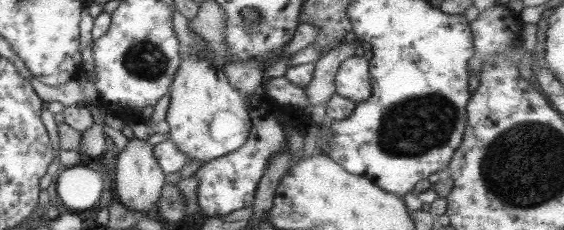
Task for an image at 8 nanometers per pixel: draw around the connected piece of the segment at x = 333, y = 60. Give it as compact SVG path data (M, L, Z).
M342 41L314 64L312 82L305 89L312 106L325 106L330 102L336 94L336 73L340 70L342 61L355 56L358 46Z

